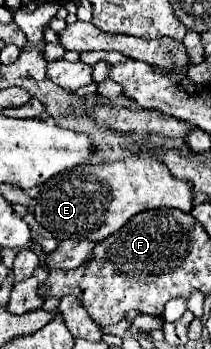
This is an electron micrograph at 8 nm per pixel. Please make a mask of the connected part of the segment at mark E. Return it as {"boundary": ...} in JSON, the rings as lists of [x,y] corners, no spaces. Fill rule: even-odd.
{"boundary":[[[130,156],[118,162],[96,162],[60,172],[40,186],[34,218],[58,240],[102,242],[120,230],[134,214],[150,208],[192,210],[192,184],[170,174],[156,158]]]}

